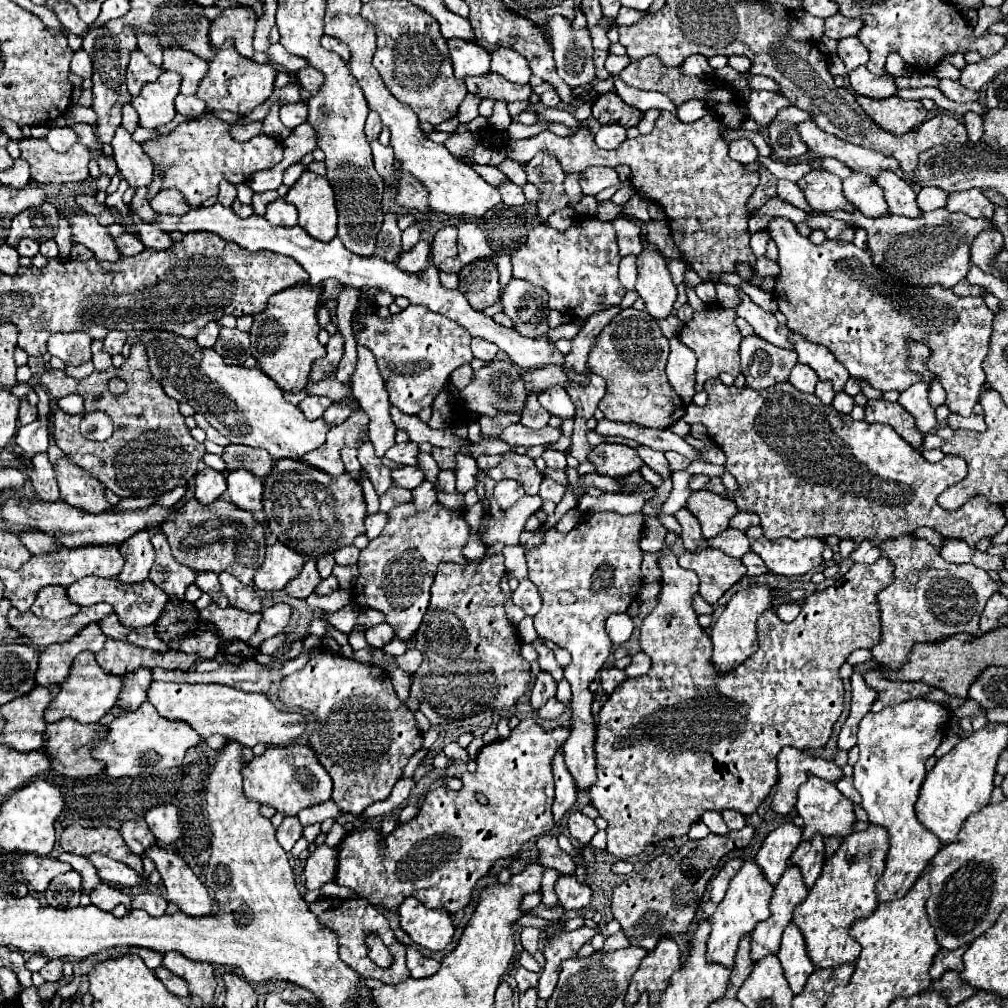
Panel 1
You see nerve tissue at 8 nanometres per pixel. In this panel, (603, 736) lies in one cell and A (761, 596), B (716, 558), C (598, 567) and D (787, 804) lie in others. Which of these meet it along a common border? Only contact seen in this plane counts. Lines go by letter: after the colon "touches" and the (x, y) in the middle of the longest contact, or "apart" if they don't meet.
A: touches (748, 657)
B: touches (692, 570)
C: touches (595, 757)
D: touches (777, 756)

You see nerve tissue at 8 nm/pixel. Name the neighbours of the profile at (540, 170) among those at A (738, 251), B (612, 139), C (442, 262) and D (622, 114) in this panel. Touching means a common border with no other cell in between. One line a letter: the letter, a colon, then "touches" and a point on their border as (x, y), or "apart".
A: touches (552, 156)
B: apart
C: apart
D: apart

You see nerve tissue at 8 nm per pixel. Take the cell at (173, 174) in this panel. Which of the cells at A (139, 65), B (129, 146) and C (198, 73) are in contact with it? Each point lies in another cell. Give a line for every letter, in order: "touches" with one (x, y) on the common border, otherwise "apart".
A: apart
B: touches (147, 156)
C: apart

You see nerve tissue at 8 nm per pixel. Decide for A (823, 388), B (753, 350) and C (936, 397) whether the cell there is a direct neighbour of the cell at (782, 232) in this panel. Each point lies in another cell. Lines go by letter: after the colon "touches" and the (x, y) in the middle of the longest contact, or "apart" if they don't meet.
A: apart
B: apart
C: touches (943, 388)

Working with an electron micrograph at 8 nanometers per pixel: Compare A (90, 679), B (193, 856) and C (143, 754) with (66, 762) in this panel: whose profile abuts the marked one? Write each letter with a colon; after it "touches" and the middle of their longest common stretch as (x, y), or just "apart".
A: touches (72, 719)
B: touches (82, 778)
C: touches (95, 747)

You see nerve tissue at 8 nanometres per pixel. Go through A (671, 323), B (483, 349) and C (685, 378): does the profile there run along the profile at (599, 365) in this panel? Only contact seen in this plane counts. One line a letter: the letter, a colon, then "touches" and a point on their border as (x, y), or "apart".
A: touches (660, 330)
B: apart
C: touches (667, 378)

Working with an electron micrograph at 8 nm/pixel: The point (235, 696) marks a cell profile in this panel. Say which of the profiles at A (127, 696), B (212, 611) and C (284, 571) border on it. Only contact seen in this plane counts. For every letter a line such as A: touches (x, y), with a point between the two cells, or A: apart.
A: touches (148, 689)
B: apart
C: apart

